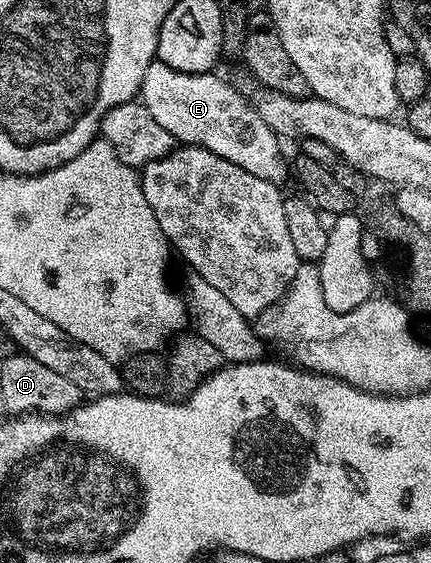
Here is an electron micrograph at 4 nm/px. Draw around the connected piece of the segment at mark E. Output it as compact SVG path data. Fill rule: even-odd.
M153 60L146 68L146 76L140 85L139 101L149 109L158 124L170 132L177 143L185 146L201 146L204 150L214 152L214 156L222 156L222 160L230 160L230 164L238 164L238 168L246 168L253 176L261 180L270 180L277 184L283 183L283 178L290 174L290 166L284 163L284 154L280 151L281 139L258 116L258 112L252 106L247 97L244 98L224 78L219 78L219 73L187 74L178 72L158 60Z

